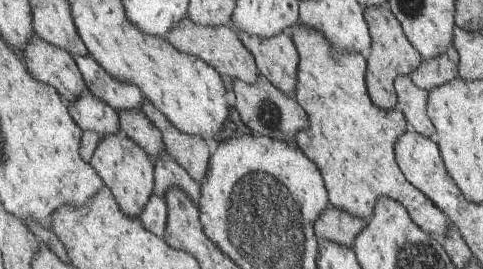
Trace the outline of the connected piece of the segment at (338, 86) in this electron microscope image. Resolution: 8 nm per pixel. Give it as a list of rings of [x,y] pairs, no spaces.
[[[302,22],[292,27],[289,32],[299,49],[301,60],[295,90],[296,99],[308,113],[311,122],[307,129],[298,132],[296,143],[320,167],[330,204],[368,221],[375,211],[379,198],[388,195],[400,201],[408,209],[416,224],[426,232],[440,239],[446,236],[452,222],[424,192],[407,179],[398,164],[395,146],[399,138],[410,128],[410,124],[400,108],[389,111],[380,108],[371,99],[367,87],[367,57],[360,51],[341,53],[324,33]]]

